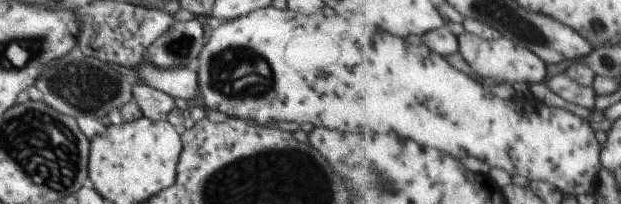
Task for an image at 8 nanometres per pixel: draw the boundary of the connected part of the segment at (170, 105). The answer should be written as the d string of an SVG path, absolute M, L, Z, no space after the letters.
M133 83L130 94L142 116L154 122L165 121L167 114L175 107L170 95L143 84Z

